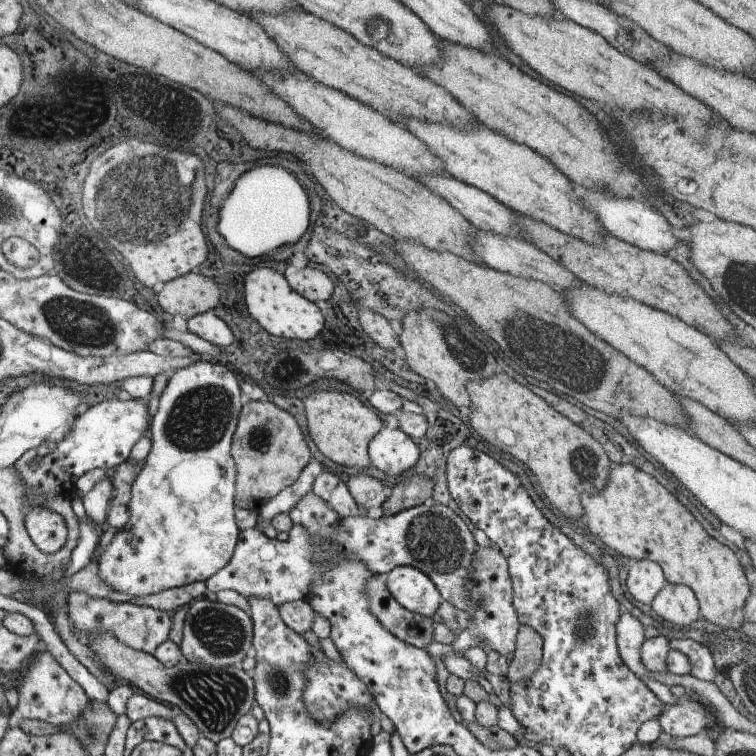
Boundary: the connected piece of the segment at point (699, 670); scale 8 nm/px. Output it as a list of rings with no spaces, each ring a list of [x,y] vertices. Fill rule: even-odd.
[[[674,638],[670,642],[670,648],[688,656],[690,666],[692,666],[690,675],[700,680],[706,680],[706,682],[713,682],[716,676],[716,666],[708,647],[691,638],[690,640],[688,638]]]

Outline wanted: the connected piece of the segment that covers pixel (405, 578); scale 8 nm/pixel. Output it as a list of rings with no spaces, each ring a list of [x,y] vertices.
[[[404,565],[398,566],[384,577],[391,595],[404,608],[420,613],[420,616],[430,616],[438,610],[442,602],[439,589],[434,581],[420,569]]]

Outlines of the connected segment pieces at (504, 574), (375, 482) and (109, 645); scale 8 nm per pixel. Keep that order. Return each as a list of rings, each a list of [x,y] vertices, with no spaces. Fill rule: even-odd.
[[[494,545],[476,548],[474,571],[468,588],[471,588],[476,600],[482,600],[482,604],[478,610],[468,612],[470,625],[457,635],[451,644],[452,652],[462,655],[468,648],[478,646],[486,653],[497,652],[502,657],[512,654],[516,648],[518,628],[522,623],[518,620],[514,606],[514,581],[510,573],[510,562]]]
[[[366,474],[345,477],[347,487],[358,504],[370,510],[386,502],[388,491],[380,480]]]
[[[71,625],[73,634],[84,643],[91,646],[102,666],[114,674],[130,682],[132,686],[140,688],[148,696],[168,702],[181,708],[190,720],[197,724],[199,732],[208,740],[218,744],[220,740],[230,738],[239,724],[239,720],[251,713],[255,706],[254,678],[249,677],[243,669],[233,667],[211,667],[203,664],[192,664],[184,657],[172,668],[168,668],[154,655],[137,651],[127,644],[122,644],[114,634],[104,632],[102,636],[96,634],[84,635]]]

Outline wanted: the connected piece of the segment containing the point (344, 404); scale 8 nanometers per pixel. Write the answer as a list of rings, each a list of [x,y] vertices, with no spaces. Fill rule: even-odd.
[[[337,390],[313,391],[303,402],[310,438],[326,458],[358,470],[370,468],[371,440],[382,430],[382,420],[372,408],[364,406],[356,396]]]

